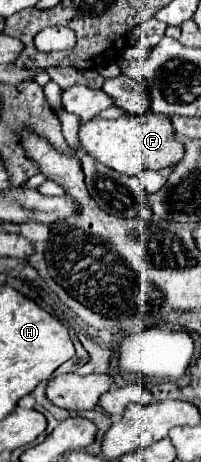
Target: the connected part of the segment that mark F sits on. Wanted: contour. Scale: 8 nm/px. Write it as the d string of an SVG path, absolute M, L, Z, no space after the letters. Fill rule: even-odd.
M151 111L143 115L123 115L115 121L109 119L91 119L79 129L79 143L83 153L91 155L101 165L115 169L123 175L137 175L145 169L165 171L169 165L175 165L183 159L185 147L175 139L171 121L167 115L155 115Z

